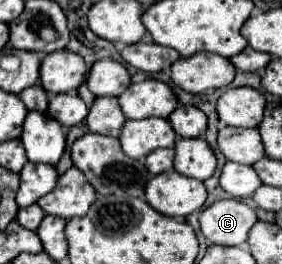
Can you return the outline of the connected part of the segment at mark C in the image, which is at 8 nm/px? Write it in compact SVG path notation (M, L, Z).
M236 199L216 201L200 213L202 233L214 245L244 245L256 221L256 211Z

